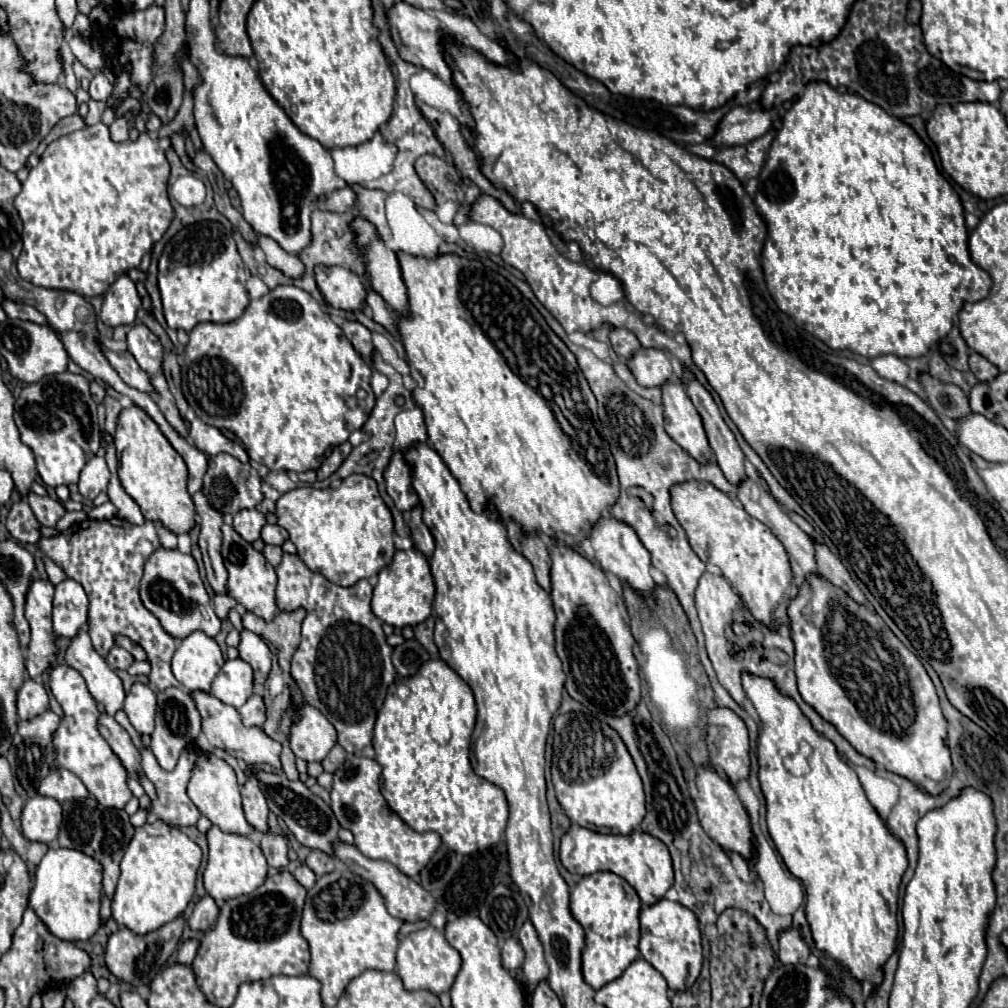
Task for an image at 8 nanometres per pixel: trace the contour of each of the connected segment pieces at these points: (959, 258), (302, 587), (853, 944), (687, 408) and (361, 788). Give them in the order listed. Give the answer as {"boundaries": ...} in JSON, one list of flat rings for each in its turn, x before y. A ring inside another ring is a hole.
{"boundaries":[[[811,82,805,88,805,94,785,112,783,126,779,128,769,148,767,162,759,174,759,190,755,196,755,204,767,222,767,240,763,246,761,266,775,304,799,328,811,332,815,338,819,338,833,350,849,350,867,360,873,360,883,354,893,354,899,358,923,356,951,332,953,318,961,310,963,302,983,300,991,290,991,276,983,268,979,268,969,256,969,248,965,242,969,234,965,228,961,200,953,186,937,170,933,156,923,144,923,140,915,134,913,128,903,124,899,118,889,116,877,104,871,104,855,94,839,94,825,82]],[[283,554,281,564,277,566,277,606,279,610,305,608,307,616,303,620,303,640,291,660,291,676,301,690,305,702,317,708,337,730,337,744,343,746,347,754,359,754,365,746,371,744,373,726,377,712,387,696,387,686,397,680,397,672,391,662,393,648,387,644,387,638,381,628,381,620,371,612,371,584,359,580,357,584,343,588,337,586,325,576,307,568,307,564,297,554]],[[743,674,743,688,761,718,757,754,759,782,767,802,769,834,787,870,805,886,805,916,811,928,813,942,827,958,837,960,837,964,847,970,851,978,861,984,869,982,871,990,875,992,885,978,885,962,897,950,897,894,901,878,907,870,905,848,891,834,891,830,879,818,875,808,869,804,855,770,837,754,835,746,827,738,823,738,811,728,809,720,803,716,795,700,779,694,771,680,757,678,751,674],[803,740,813,748,813,754,807,758,811,772,803,776,793,776,783,766,783,754,797,752,797,746]],[[667,380,663,384,663,406,665,406,665,430,667,434,689,452,699,464,707,464,711,460,711,448,707,442,707,432,703,428,703,420,685,394,683,386]],[[347,756,347,760,333,772,331,788,331,810,339,820,341,828,351,830,355,836,355,846,361,854,373,860,391,862,397,870,407,876,419,874,431,860,435,850,441,846,437,832,415,832,411,830,385,802,379,792,381,766,365,756]]]}

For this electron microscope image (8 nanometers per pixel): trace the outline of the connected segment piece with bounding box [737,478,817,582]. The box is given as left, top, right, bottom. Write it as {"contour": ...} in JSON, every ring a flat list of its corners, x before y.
{"contour":[[747,478,743,484,737,486,737,500,743,504,743,508,747,510,747,514,751,514,753,518,757,518,759,522,763,522,785,546,789,560,791,560,791,570,797,582,805,582,811,574,817,574,817,560,815,560,815,548,813,548,813,540,781,510,781,506,771,498,771,494,757,482,753,482,751,478]]}

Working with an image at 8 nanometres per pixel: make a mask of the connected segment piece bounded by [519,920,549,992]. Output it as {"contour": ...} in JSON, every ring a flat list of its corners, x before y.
{"contour":[[529,920,521,926,519,940,521,940,523,948,525,948,523,972,525,972,525,978,527,978,527,990,533,992,533,988,537,988,537,984,541,980,547,980,549,966,545,964,543,946,541,946,541,942,537,938,537,932,535,932,535,928,533,928,533,924]]}

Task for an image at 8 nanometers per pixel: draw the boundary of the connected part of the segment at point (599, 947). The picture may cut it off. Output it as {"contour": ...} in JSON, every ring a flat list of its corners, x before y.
{"contour":[[595,872,585,876,571,892,571,912,573,918,585,930,585,950,583,950,583,978,593,988,609,984,619,978,625,968,639,956,639,912,641,900,633,886,613,872]]}

